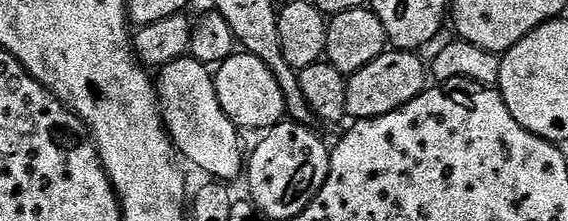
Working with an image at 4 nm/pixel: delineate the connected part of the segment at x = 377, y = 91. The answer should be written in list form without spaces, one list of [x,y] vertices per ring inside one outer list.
[[[386,50],[375,62],[363,66],[363,70],[352,73],[347,80],[347,113],[354,121],[379,118],[383,114],[391,114],[407,102],[426,91],[427,64],[416,51],[403,52]]]

